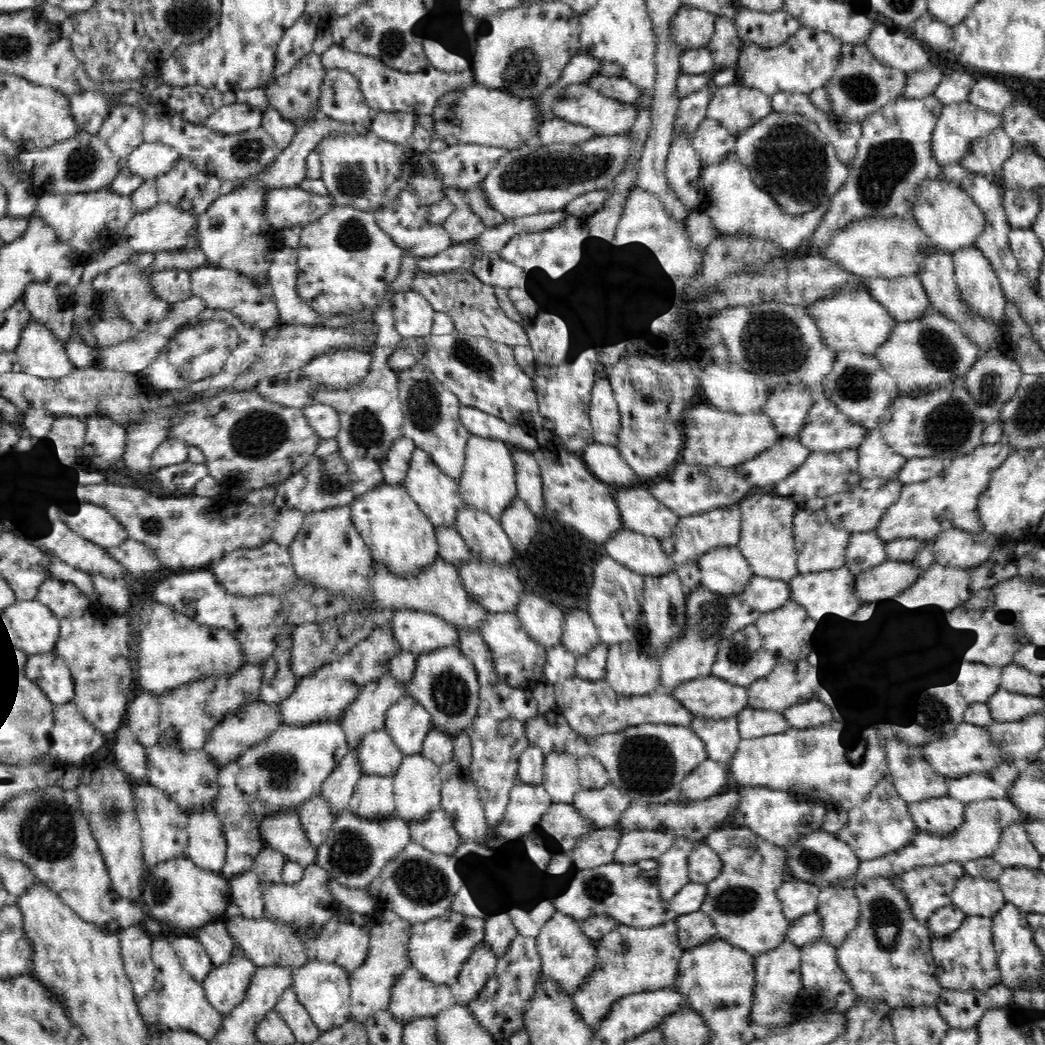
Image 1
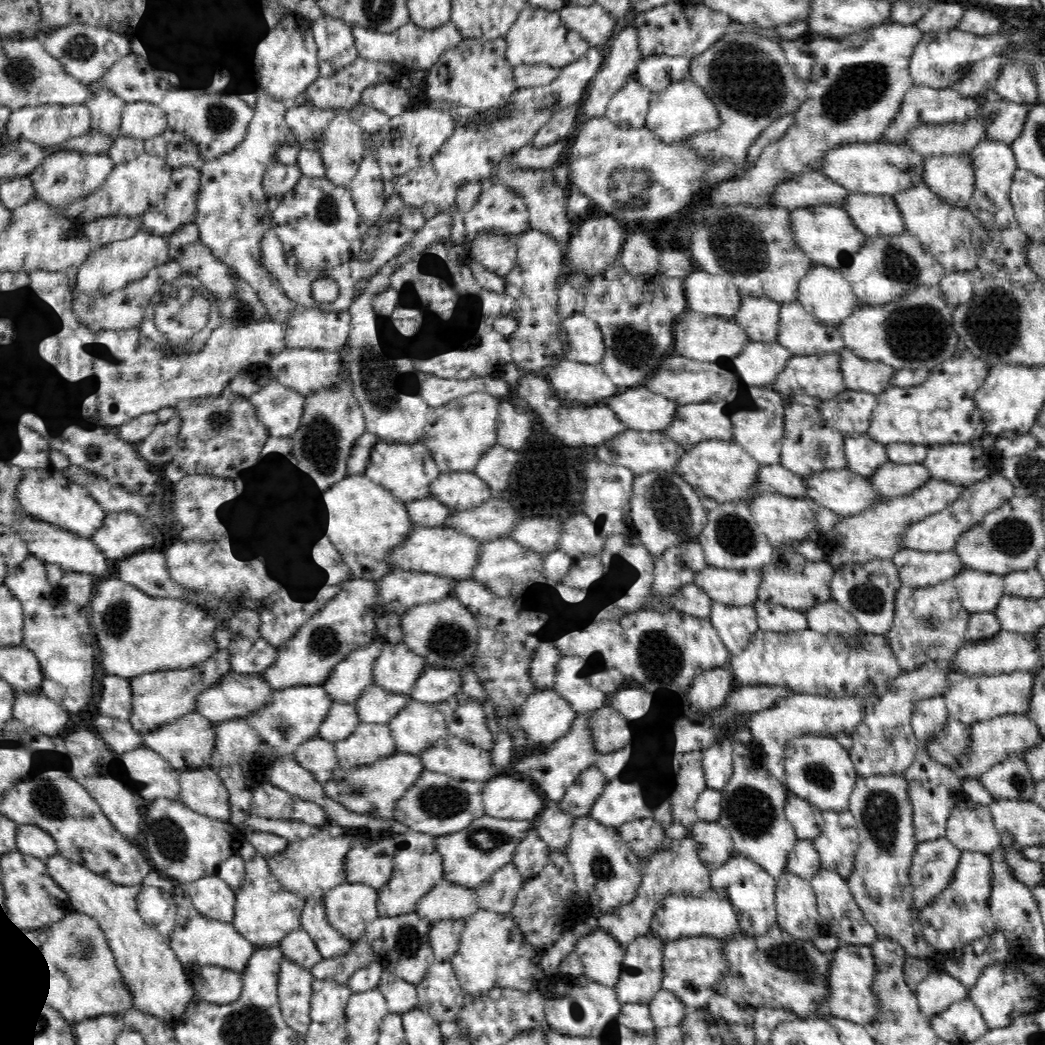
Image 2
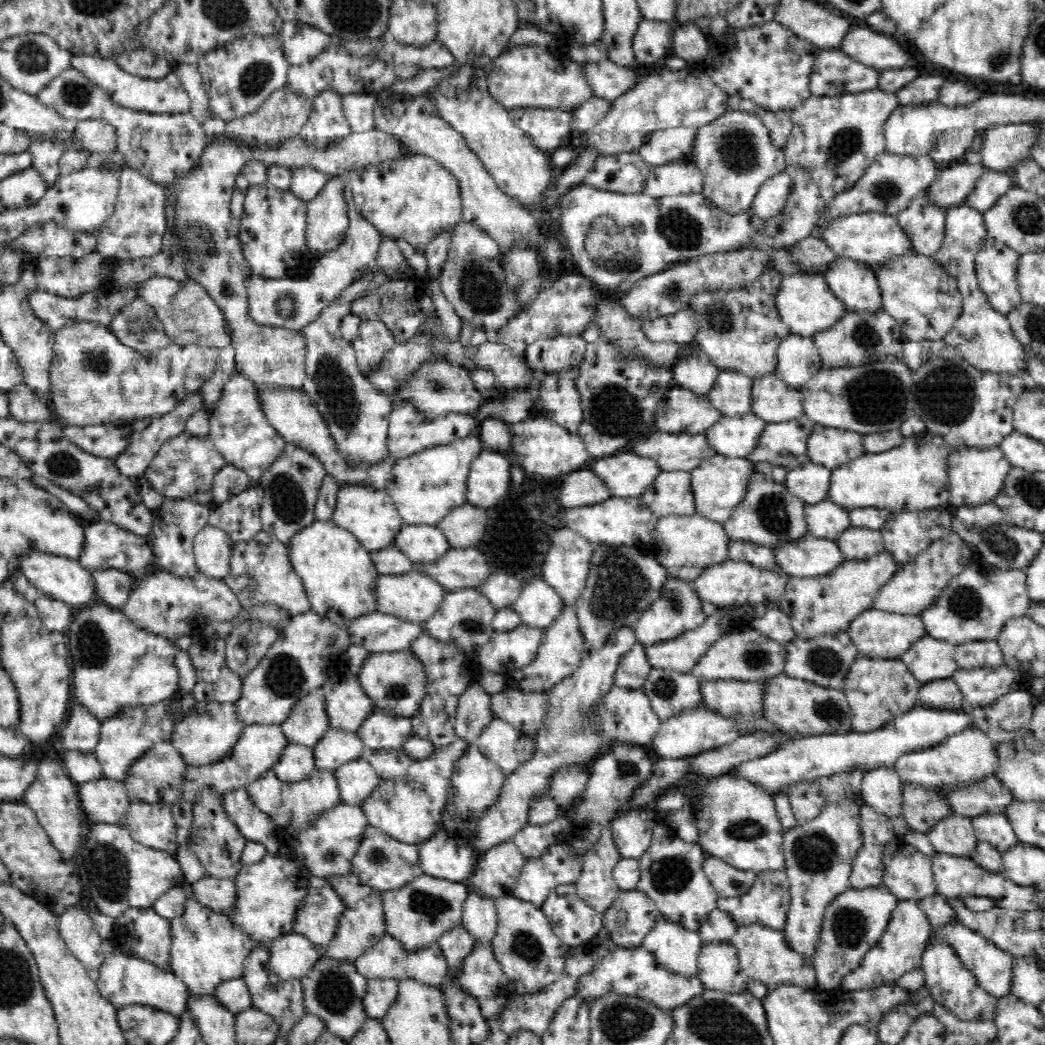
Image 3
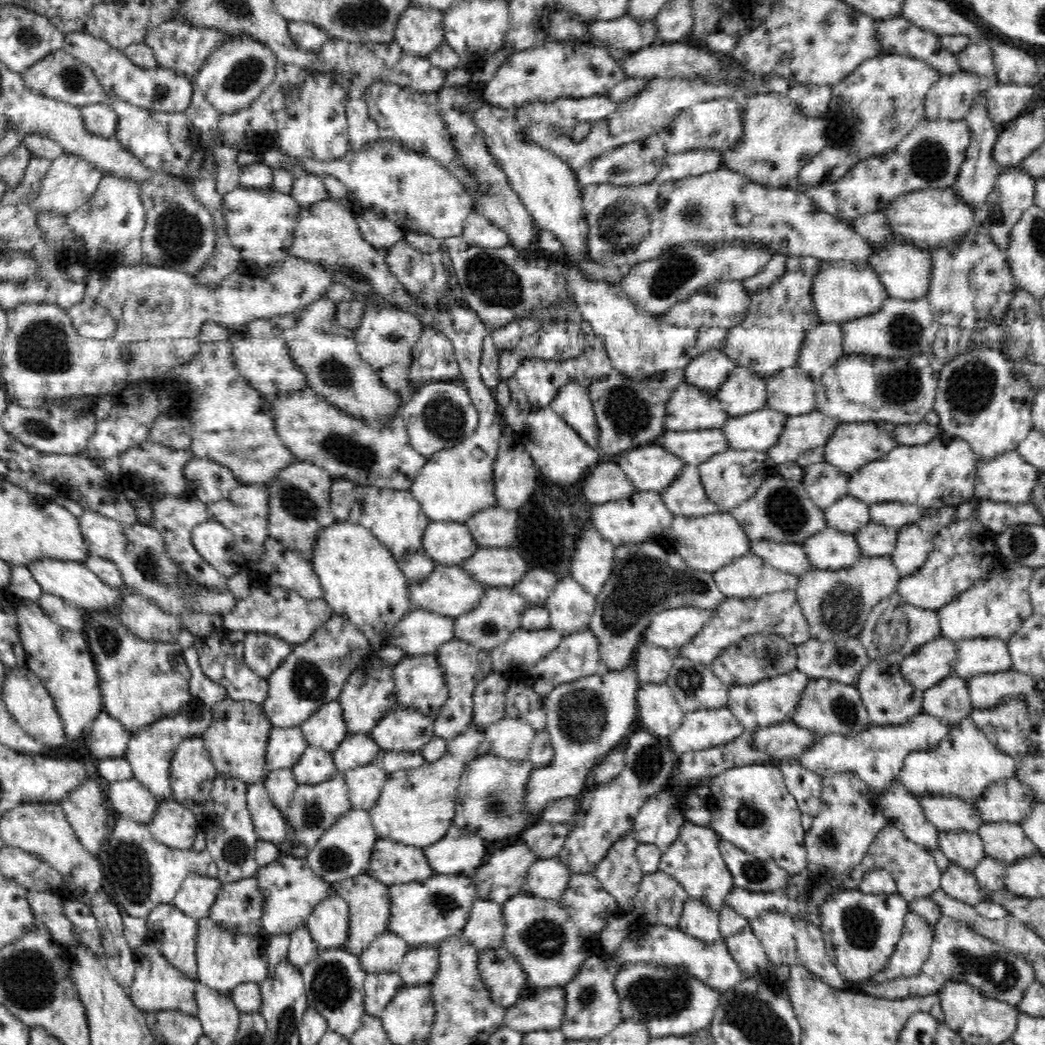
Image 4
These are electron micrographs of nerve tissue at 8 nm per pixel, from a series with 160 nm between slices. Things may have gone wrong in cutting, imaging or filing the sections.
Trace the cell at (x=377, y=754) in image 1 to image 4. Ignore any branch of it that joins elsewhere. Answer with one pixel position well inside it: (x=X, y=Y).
(x=357, y=749)

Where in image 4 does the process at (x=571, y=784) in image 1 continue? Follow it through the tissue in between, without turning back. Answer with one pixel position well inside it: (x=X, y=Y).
(x=510, y=737)

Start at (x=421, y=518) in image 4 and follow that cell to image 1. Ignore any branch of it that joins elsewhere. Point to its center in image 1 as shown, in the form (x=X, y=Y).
(x=437, y=496)

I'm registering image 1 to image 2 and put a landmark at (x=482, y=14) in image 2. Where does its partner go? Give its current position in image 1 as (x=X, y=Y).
(x=523, y=64)

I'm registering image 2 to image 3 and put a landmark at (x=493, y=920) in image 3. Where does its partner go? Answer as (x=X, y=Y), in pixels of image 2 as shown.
(x=570, y=844)

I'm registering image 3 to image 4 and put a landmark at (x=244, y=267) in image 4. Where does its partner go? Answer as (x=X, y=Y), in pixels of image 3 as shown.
(x=259, y=270)

